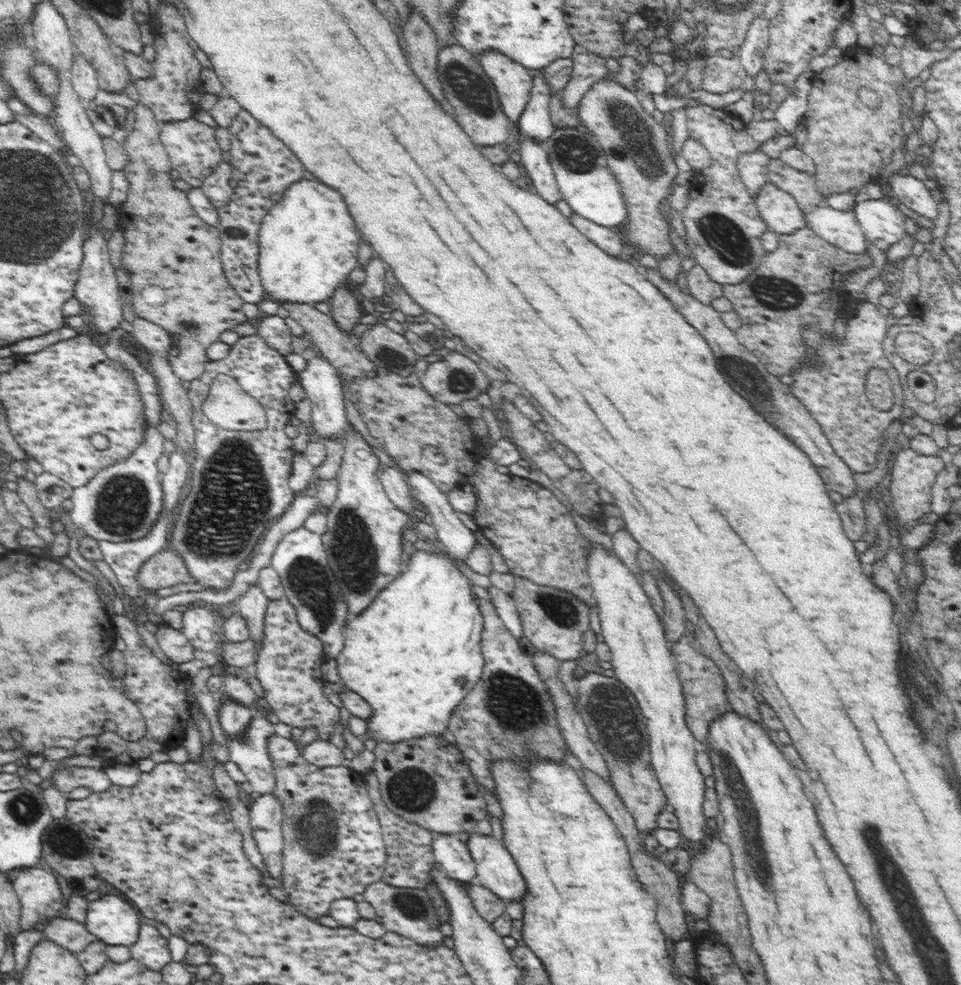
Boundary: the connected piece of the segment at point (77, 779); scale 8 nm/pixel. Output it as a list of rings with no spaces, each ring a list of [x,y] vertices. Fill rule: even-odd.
[[[78,766],[56,768],[50,781],[63,795],[75,788],[87,788],[92,793],[106,792],[113,784],[105,771]]]

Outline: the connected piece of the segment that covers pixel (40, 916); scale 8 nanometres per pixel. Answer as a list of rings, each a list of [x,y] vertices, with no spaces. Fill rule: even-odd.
[[[42,866],[24,868],[16,872],[11,883],[21,902],[22,931],[34,931],[46,920],[69,918],[60,884],[50,870]]]

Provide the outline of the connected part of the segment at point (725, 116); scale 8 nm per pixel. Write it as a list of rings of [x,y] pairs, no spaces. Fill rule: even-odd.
[[[698,105],[686,109],[686,125],[689,138],[702,143],[712,157],[710,166],[695,171],[689,182],[689,199],[682,210],[682,221],[686,230],[687,244],[695,253],[695,260],[707,272],[708,276],[721,285],[738,284],[753,270],[758,268],[765,256],[762,247],[762,234],[767,231],[766,223],[760,218],[755,197],[752,197],[742,181],[737,162],[740,154],[758,150],[760,144],[752,139],[743,123],[732,113],[723,108],[715,109],[708,105]]]

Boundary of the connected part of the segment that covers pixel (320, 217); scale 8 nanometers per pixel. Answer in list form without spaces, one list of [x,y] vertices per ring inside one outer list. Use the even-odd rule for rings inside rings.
[[[302,179],[292,183],[282,195],[282,200],[274,204],[266,213],[259,228],[258,248],[260,277],[266,298],[276,303],[310,303],[327,301],[334,289],[348,279],[348,275],[358,265],[358,245],[362,235],[354,224],[350,210],[342,194],[318,179]]]

